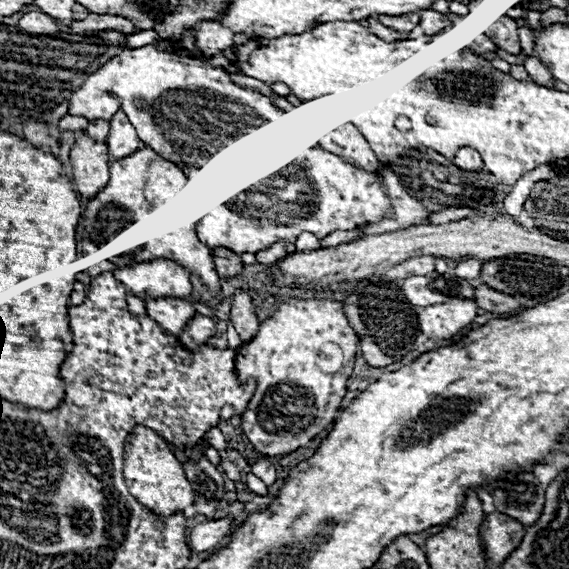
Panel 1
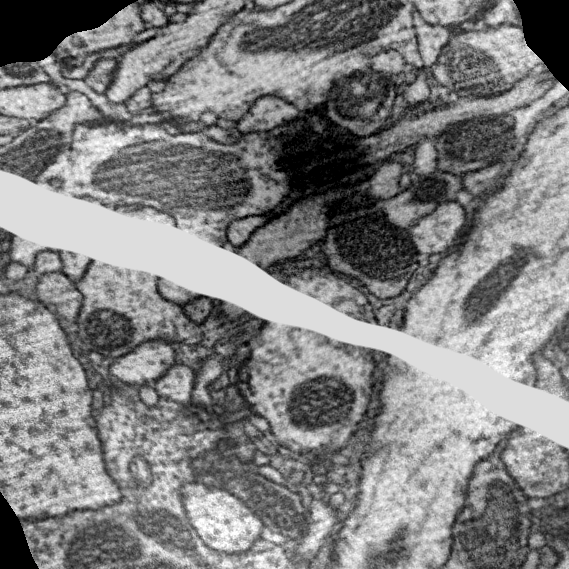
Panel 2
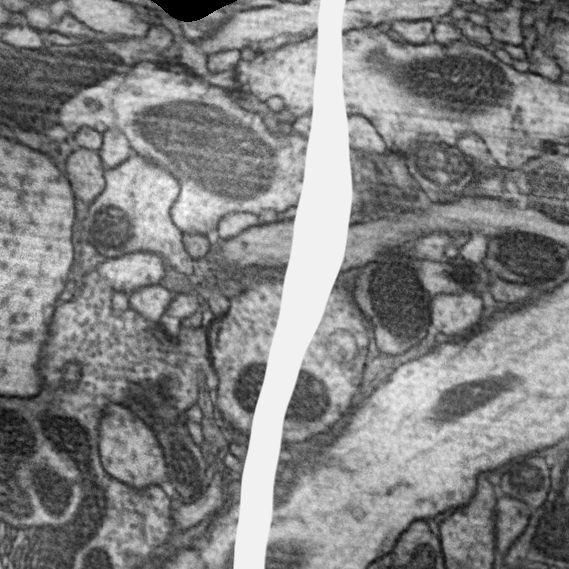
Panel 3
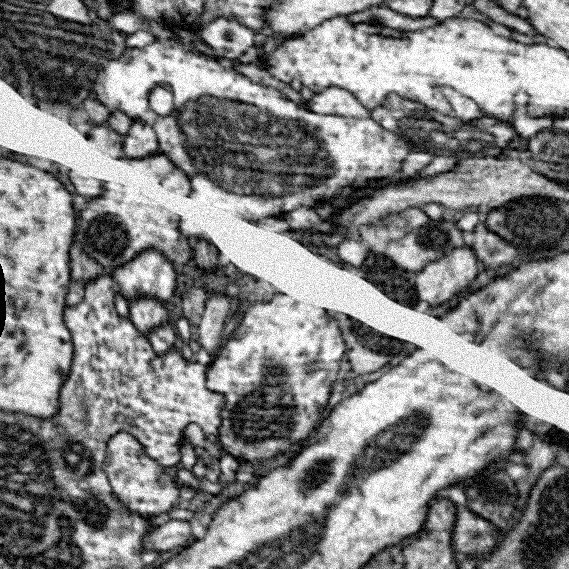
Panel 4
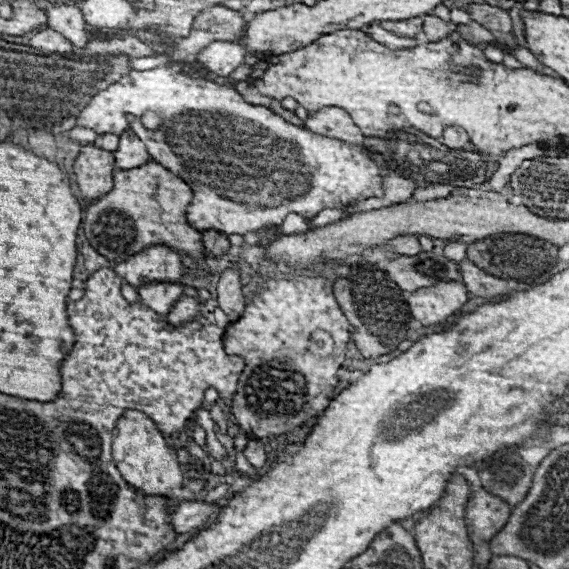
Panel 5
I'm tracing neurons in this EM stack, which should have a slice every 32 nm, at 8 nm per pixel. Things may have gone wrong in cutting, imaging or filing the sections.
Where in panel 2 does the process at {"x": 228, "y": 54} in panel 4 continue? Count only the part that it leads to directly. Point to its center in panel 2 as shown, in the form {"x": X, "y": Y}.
{"x": 139, "y": 103}

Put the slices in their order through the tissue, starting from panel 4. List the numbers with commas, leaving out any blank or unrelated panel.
4, 5, 1, 3, 2

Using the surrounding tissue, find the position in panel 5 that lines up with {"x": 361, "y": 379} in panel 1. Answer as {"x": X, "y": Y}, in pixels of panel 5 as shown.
{"x": 354, "y": 367}

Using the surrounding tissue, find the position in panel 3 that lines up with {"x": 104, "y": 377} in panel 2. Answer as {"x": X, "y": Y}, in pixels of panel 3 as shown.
{"x": 87, "y": 272}

